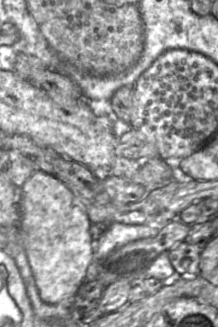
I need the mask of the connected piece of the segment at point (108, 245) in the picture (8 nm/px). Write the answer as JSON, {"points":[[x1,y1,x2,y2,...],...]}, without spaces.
{"points":[[114,222,106,226,98,241,97,259,101,259,112,251,139,239,154,237,163,227,147,225,129,225]]}

